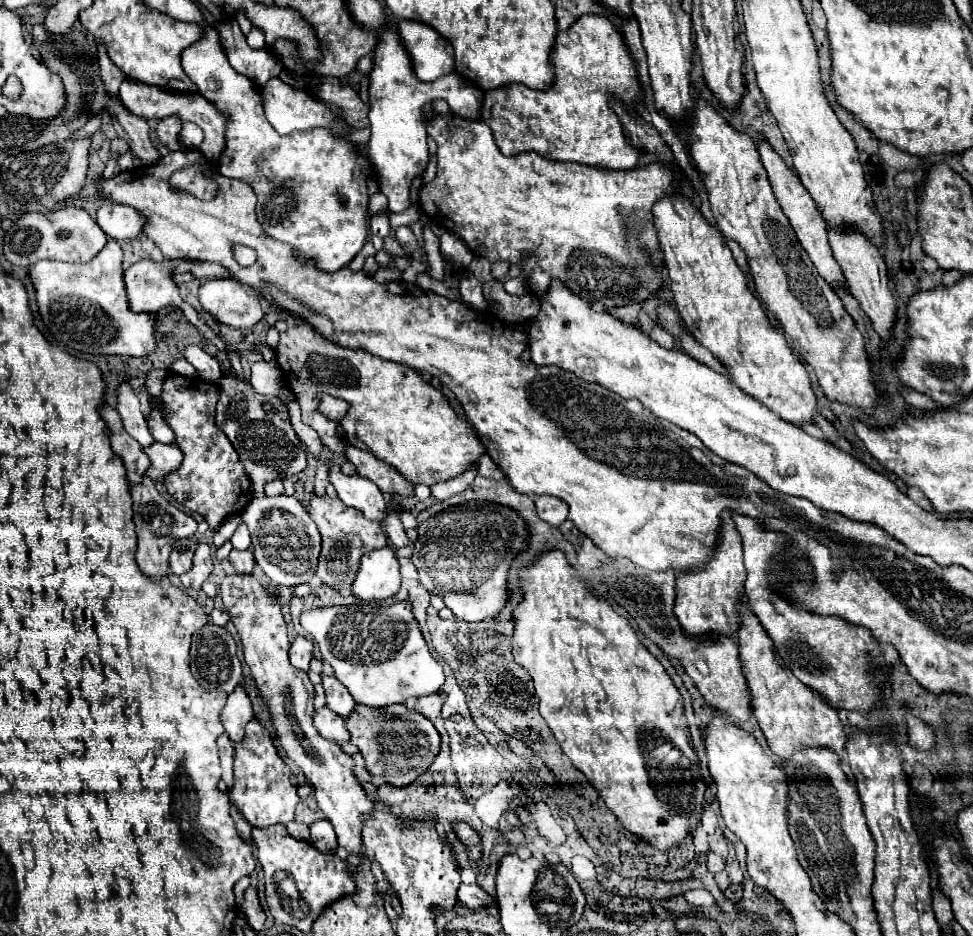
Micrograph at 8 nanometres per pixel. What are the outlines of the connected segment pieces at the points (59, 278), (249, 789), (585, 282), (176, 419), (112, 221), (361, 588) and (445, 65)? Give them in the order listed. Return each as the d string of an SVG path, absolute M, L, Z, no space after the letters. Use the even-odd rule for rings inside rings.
M108 241L104 251L88 263L34 263L28 267L28 277L36 289L38 311L44 325L52 325L52 337L72 351L144 357L156 349L156 317L128 309L122 281L122 249L116 241Z
M252 719L246 725L244 739L234 745L234 785L228 789L232 805L246 817L252 827L268 827L276 823L288 823L294 819L300 797L296 795L298 779L284 765L278 755L272 737L260 719Z
M452 113L434 115L428 121L428 135L438 143L440 159L436 177L418 191L418 203L424 215L428 221L462 237L476 255L484 255L490 261L504 259L518 263L522 251L534 251L534 255L522 263L524 273L530 273L532 293L542 295L552 279L560 279L584 301L600 301L610 309L626 303L642 303L664 283L664 261L650 219L654 201L672 193L672 171L662 163L650 163L630 171L612 171L550 161L534 151L506 157L496 147L486 123L456 119ZM630 237L642 237L642 245L636 245L640 241L626 241Z
M168 375L164 379L160 399L164 403L162 417L176 433L176 445L184 453L184 463L178 471L172 471L172 475L164 479L164 485L184 509L204 515L210 529L214 531L222 525L224 519L240 513L252 501L250 479L244 473L238 453L224 431L220 431L220 427L214 423L218 387L216 383L204 379Z
M106 201L98 209L96 221L108 237L118 241L134 239L138 233L142 233L142 227L144 227L144 217L138 211L134 211L128 205L116 205L110 201Z
M384 547L362 557L356 579L352 583L352 595L360 601L384 601L394 597L400 589L398 559L394 549Z
M402 19L398 21L398 33L420 81L436 81L454 71L454 49L436 29Z

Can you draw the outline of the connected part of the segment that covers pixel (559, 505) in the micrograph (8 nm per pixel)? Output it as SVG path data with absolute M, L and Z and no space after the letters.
M538 495L534 501L536 501L538 517L544 519L546 523L550 523L552 527L560 527L566 521L568 505L562 499L556 499L550 495Z

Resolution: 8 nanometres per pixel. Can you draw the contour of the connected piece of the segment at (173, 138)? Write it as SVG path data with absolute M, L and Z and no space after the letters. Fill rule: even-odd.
M178 115L164 117L164 119L160 121L160 125L158 125L158 137L160 137L160 141L162 141L164 145L168 145L172 151L182 149L180 139L178 139L180 127L182 127L182 121L180 121Z

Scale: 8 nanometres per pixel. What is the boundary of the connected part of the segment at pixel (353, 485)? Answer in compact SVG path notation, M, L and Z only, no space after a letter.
M334 463L328 465L328 471L330 471L330 483L336 487L342 503L362 511L366 519L372 519L376 523L384 521L386 499L370 479L364 479L360 475L350 475L350 477L342 475L340 465Z

